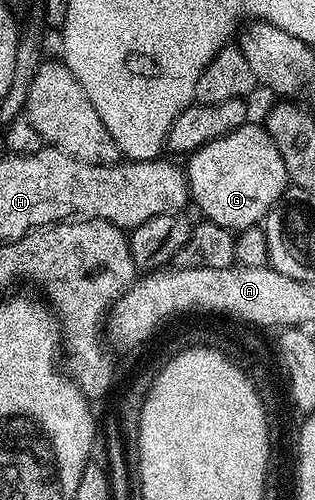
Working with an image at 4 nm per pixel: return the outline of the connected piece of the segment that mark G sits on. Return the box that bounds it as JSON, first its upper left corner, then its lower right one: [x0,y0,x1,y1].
[184,124,288,232]

